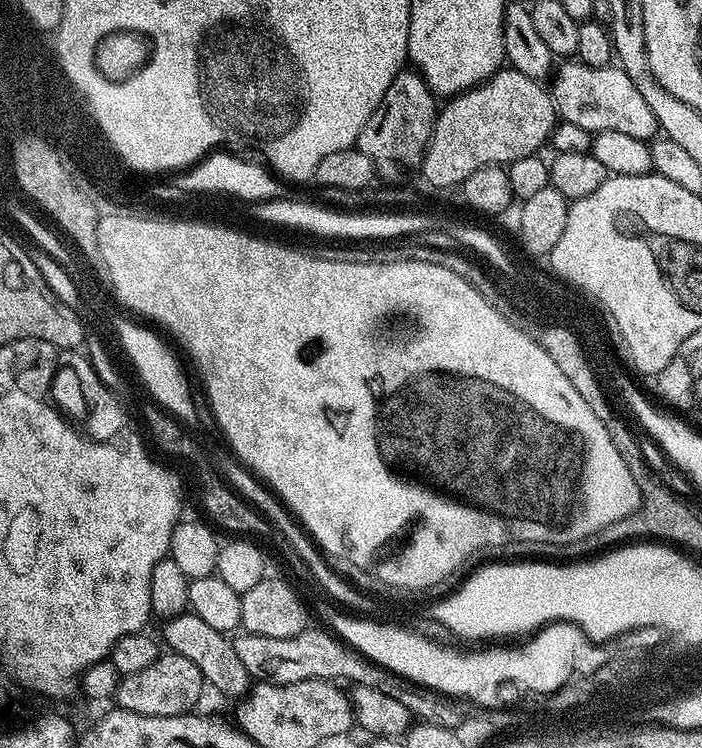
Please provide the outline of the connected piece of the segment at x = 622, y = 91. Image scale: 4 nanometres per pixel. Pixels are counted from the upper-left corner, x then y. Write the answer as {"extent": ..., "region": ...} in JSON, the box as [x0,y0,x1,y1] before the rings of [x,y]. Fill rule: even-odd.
{"extent":[550,58,657,142],"region":[[[579,58],[569,59],[561,64],[564,65],[555,69],[550,80],[552,101],[556,103],[560,120],[574,122],[574,126],[582,126],[582,130],[593,134],[618,130],[618,134],[626,134],[645,142],[651,141],[657,135],[656,119],[650,106],[642,102],[638,86],[630,82],[623,68],[612,64],[590,66],[583,64]]]}

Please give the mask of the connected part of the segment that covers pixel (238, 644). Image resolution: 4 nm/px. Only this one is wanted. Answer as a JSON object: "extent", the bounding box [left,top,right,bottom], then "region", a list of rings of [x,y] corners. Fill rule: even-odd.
{"extent":[232,626,462,729],"region":[[[308,626],[297,636],[290,638],[266,638],[262,634],[241,631],[232,640],[232,644],[239,661],[245,666],[251,679],[261,684],[293,684],[307,680],[333,682],[349,680],[349,685],[370,686],[374,690],[382,690],[382,694],[390,694],[390,698],[398,698],[398,702],[402,702],[402,706],[406,706],[408,713],[417,721],[451,729],[455,729],[459,724],[462,713],[456,705],[459,703],[453,697],[436,692],[432,688],[425,688],[422,684],[407,680],[405,676],[396,675],[389,668],[383,668],[380,664],[369,660],[357,648],[351,648],[349,644],[345,644],[339,636],[321,628]]]}

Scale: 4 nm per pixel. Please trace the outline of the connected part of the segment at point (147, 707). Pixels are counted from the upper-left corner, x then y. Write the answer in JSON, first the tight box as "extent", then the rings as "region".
{"extent":[114,652,205,717],"region":[[[164,652],[153,665],[121,677],[114,702],[117,707],[139,716],[176,717],[191,713],[205,688],[204,677],[192,660],[180,654]]]}

